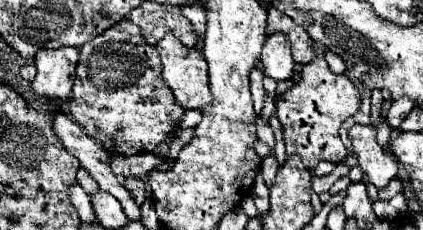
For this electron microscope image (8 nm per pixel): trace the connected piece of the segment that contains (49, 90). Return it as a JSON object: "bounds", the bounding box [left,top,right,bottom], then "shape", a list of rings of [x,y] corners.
{"bounds":[32,47,78,101],"shape":[[[62,47],[62,49],[42,49],[42,53],[34,55],[34,65],[38,69],[32,89],[38,97],[50,101],[64,101],[70,97],[74,75],[78,63],[78,49]]]}

